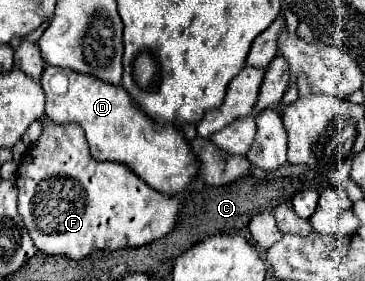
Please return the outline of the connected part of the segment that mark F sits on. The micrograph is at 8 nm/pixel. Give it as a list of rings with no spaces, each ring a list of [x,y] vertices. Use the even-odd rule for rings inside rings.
[[[46,115],[40,117],[40,121],[42,121],[42,133],[36,145],[26,151],[16,177],[18,213],[22,215],[24,225],[36,249],[48,255],[82,259],[98,249],[116,251],[124,247],[140,247],[144,243],[164,237],[174,227],[182,203],[180,195],[164,195],[154,191],[122,163],[92,159],[80,125],[52,123]]]

